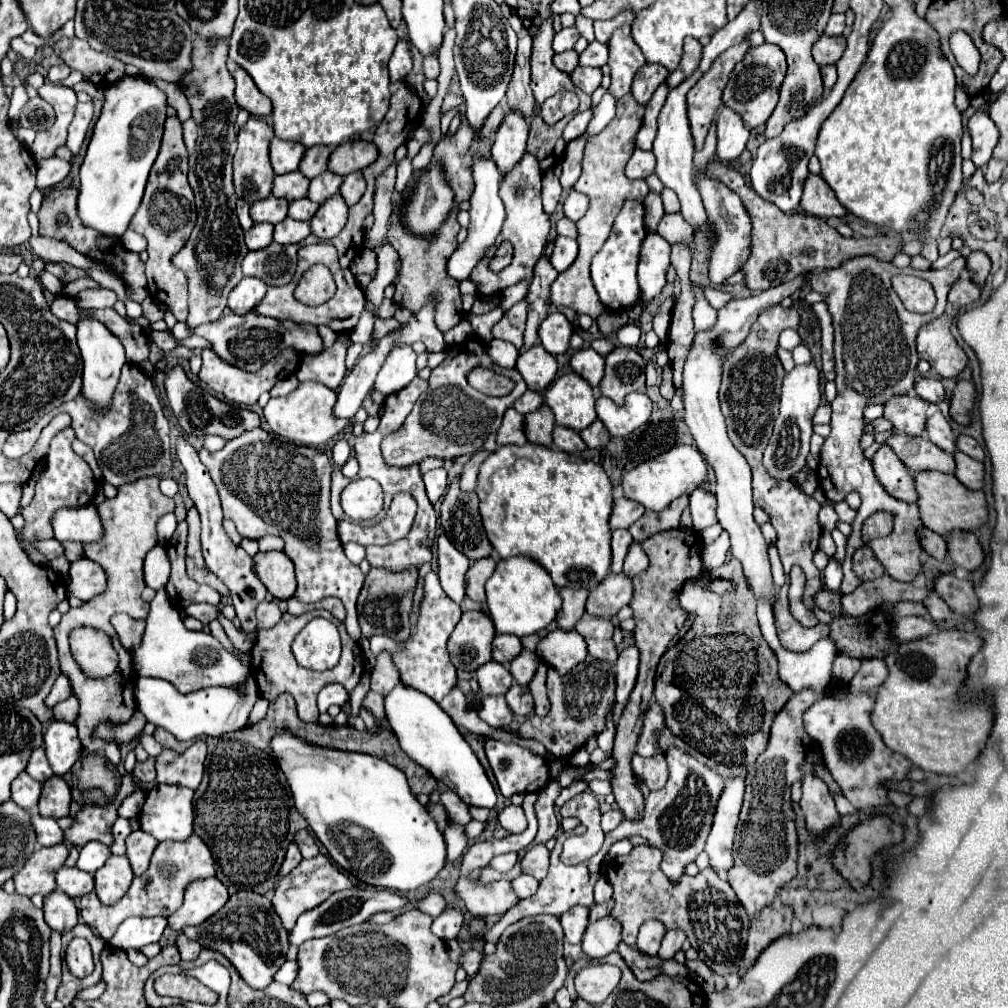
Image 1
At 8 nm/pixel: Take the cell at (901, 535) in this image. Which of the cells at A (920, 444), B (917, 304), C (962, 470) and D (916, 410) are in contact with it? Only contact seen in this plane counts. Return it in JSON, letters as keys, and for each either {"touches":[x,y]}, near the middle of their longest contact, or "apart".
{"A":"apart","B":{"touches":[903,302]},"C":"apart","D":{"touches":[893,396]}}

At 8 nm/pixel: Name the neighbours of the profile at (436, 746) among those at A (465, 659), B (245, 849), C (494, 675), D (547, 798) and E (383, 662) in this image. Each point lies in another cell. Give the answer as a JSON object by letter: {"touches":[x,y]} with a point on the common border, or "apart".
{"A":"apart","B":{"touches":[410,757]},"C":"apart","D":"apart","E":{"touches":[393,688]}}

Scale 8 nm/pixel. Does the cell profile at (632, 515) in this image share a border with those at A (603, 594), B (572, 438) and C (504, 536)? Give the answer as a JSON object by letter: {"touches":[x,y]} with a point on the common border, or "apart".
{"A":"apart","B":"apart","C":{"touches":[610,515]}}

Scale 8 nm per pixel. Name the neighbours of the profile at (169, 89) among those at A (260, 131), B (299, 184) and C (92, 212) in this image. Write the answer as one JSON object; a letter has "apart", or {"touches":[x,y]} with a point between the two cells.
{"A":"apart","B":"apart","C":{"touches":[160,89]}}

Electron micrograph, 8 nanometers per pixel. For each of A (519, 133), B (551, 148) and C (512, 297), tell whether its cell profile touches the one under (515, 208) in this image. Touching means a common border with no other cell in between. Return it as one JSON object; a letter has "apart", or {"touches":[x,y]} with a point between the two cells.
{"A":{"touches":[515,164]},"B":{"touches":[536,160]},"C":{"touches":[513,285]}}

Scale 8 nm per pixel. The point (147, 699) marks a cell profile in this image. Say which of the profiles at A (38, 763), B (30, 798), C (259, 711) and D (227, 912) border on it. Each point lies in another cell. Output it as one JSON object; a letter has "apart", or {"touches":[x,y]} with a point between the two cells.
{"A":"apart","B":"apart","C":{"touches":[251,710]},"D":"apart"}

